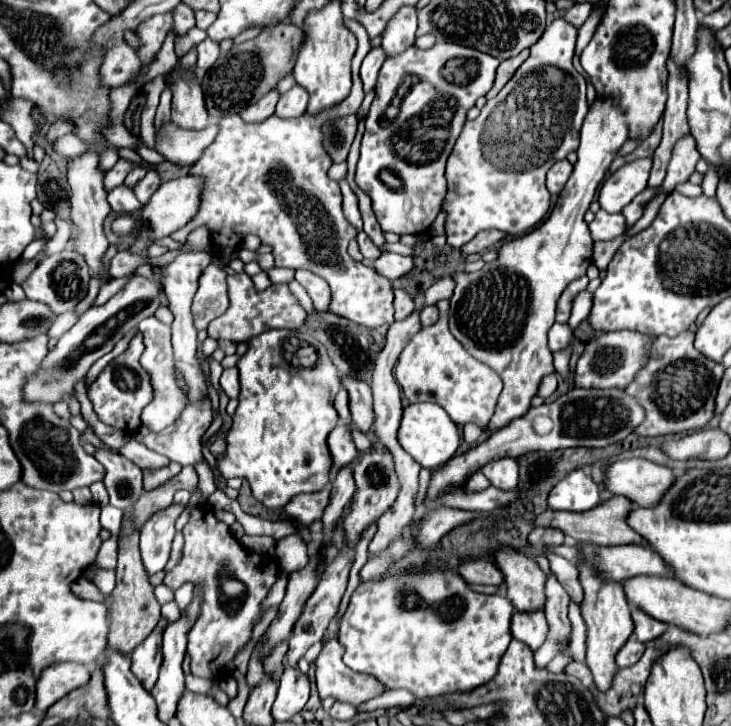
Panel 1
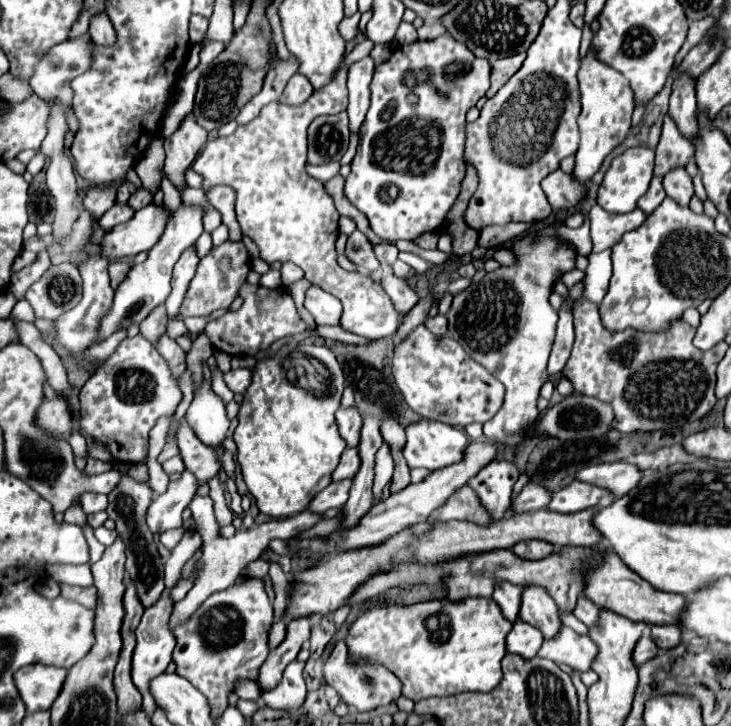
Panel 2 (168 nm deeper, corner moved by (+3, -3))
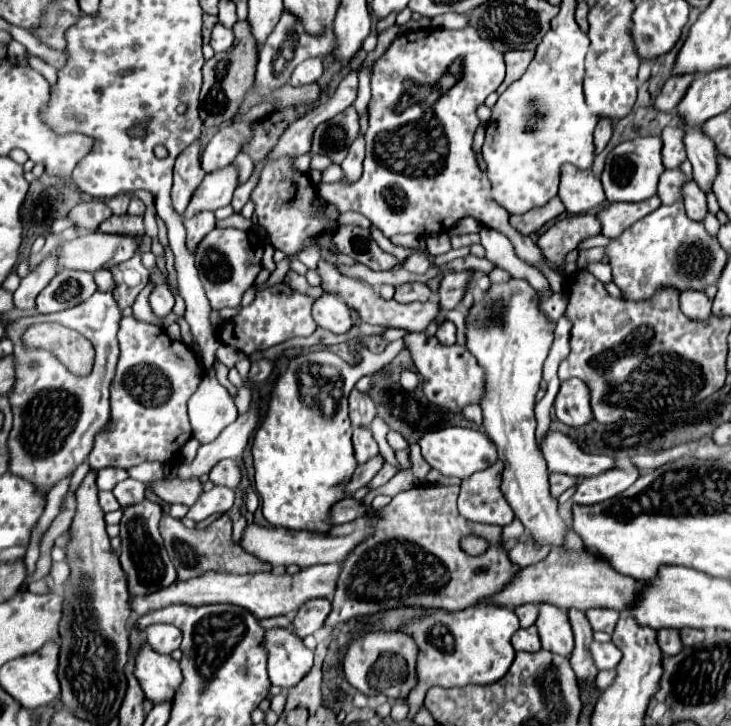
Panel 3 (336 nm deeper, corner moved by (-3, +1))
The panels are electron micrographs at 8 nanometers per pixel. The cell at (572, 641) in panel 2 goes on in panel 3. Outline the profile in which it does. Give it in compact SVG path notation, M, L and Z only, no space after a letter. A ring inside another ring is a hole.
M591 642L591 658L595 660L595 668L599 670L607 670L607 668L615 668L617 662L621 660L621 652L611 644L611 642Z

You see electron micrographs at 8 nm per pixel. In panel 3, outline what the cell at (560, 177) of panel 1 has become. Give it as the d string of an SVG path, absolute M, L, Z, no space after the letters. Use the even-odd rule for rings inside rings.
M573 164L561 168L559 198L569 214L587 212L605 202L605 192L601 180L595 178L591 170L579 170Z

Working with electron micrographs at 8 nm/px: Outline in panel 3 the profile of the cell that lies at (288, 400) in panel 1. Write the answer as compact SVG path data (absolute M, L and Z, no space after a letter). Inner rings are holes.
M329 350L303 352L289 360L287 370L277 378L271 388L267 412L257 426L251 442L255 464L255 488L261 496L261 510L269 524L289 530L315 530L327 532L327 512L333 502L345 498L345 482L349 482L357 462L351 446L351 422L347 416L347 398L355 382L367 374L365 360L357 366L345 362ZM303 364L339 364L333 386L333 406L309 406L303 402L299 386L299 368Z

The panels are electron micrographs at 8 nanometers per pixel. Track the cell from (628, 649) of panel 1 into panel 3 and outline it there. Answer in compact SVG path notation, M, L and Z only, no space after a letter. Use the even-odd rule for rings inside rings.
M673 628L659 630L657 640L659 640L659 648L661 648L663 656L673 656L683 648L681 640L679 640L679 630L673 630Z

